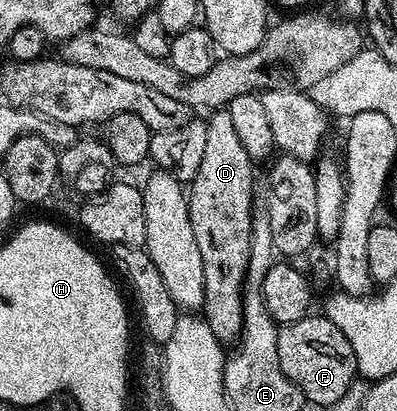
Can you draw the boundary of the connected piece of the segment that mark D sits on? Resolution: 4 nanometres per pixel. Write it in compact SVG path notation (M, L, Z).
M228 108L214 109L205 121L207 127L207 144L203 150L203 163L195 171L193 180L188 182L189 214L191 231L195 231L195 244L202 256L204 303L201 315L222 344L236 342L242 331L242 303L247 263L251 255L252 213L255 187L253 187L253 168L255 162L247 155L239 135L235 132Z

